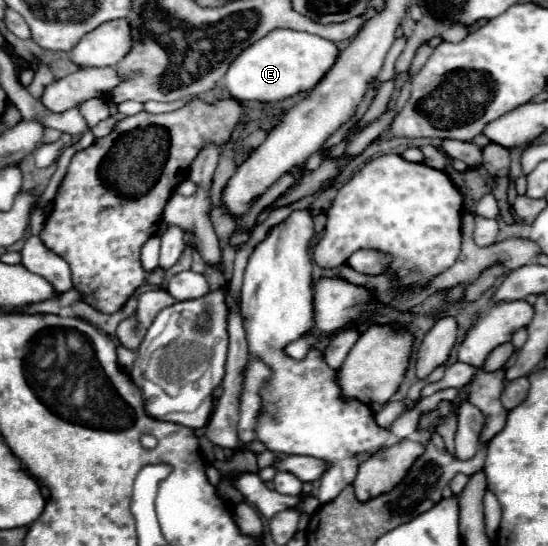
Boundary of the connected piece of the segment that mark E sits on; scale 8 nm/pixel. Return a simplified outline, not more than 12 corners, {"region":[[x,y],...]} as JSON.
{"region":[[273,30],[225,74],[235,100],[311,90],[337,46]]}

